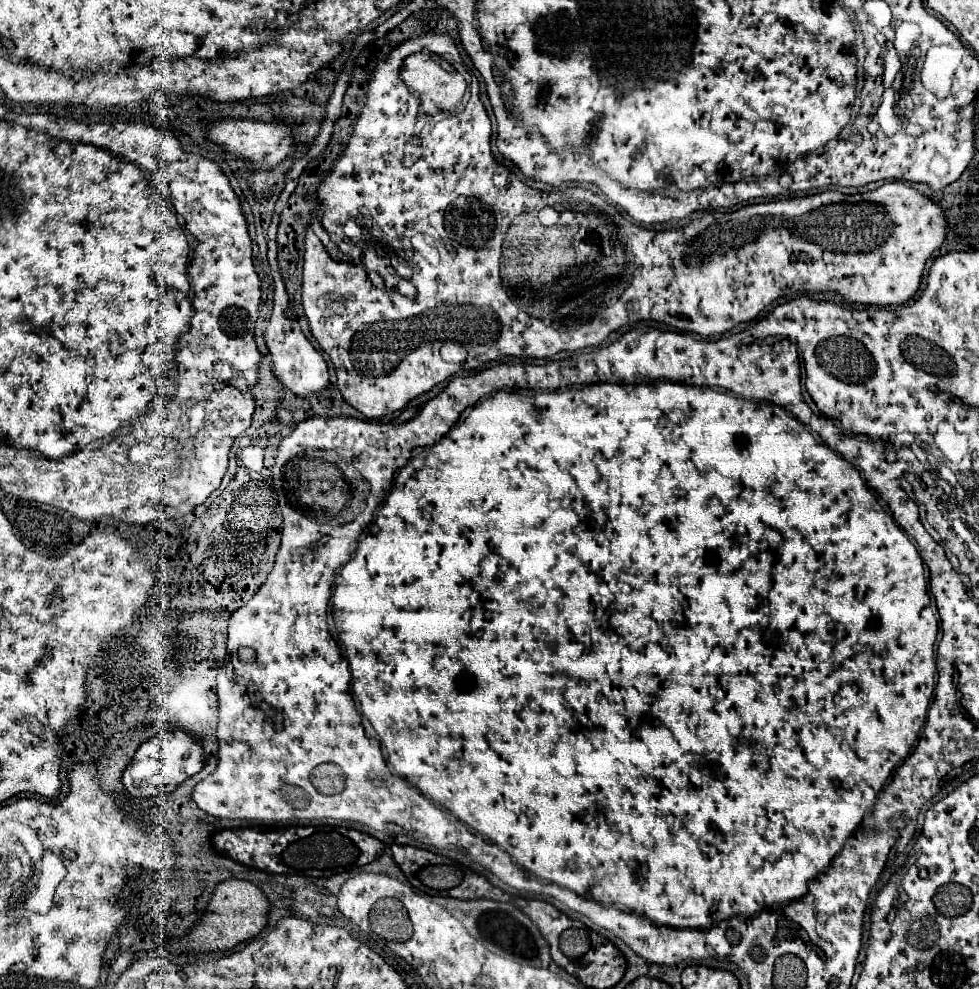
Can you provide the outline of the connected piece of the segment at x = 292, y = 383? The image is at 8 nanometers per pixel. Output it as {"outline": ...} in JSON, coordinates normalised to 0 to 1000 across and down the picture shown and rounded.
{"outline":[[[285,213],[281,215],[281,221],[275,230],[275,256],[273,256],[275,268],[277,268],[277,278],[281,282],[281,308],[279,308],[279,319],[277,319],[273,335],[271,335],[273,351],[279,361],[279,379],[283,379],[287,383],[287,387],[291,391],[295,391],[301,399],[314,399],[320,395],[326,397],[328,393],[332,393],[336,389],[336,377],[334,377],[334,369],[330,365],[328,357],[307,337],[307,331],[295,312],[295,298],[293,298],[293,292],[291,292],[291,286],[289,286],[289,280],[285,274],[285,266],[283,266],[283,244],[281,244],[283,228],[285,228]]]}

